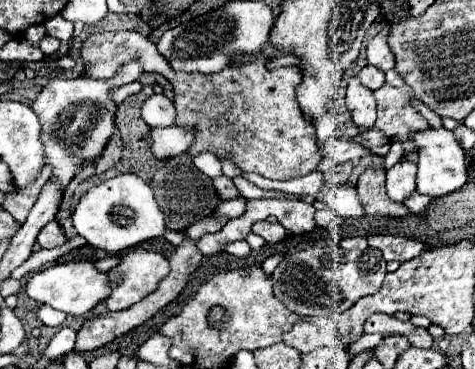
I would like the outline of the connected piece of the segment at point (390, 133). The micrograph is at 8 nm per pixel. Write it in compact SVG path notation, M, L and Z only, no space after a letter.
M387 82L375 90L377 100L377 120L373 128L381 130L389 140L401 142L405 150L405 158L415 154L417 146L411 140L411 132L429 130L429 122L415 110L411 110L409 98L403 96L397 88L389 86Z

